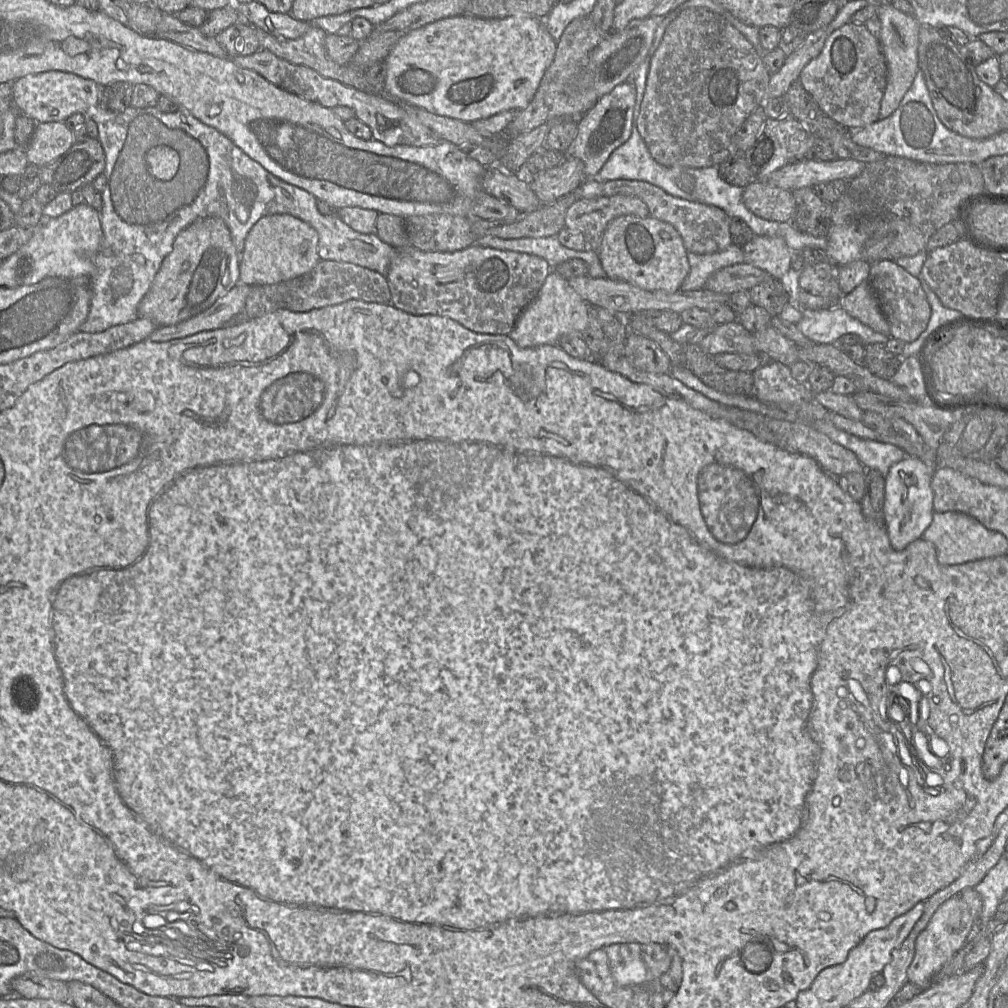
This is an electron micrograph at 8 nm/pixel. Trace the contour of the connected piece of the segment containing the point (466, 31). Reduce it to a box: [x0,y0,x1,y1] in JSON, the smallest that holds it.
[384,15,558,122]

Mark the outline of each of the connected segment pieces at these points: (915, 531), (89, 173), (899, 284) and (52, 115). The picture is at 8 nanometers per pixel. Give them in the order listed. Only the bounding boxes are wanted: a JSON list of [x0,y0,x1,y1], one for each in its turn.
[[884,456,934,551],[40,138,105,194],[869,260,931,343],[11,71,101,123]]

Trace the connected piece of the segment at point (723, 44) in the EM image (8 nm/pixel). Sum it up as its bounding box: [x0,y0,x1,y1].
[637,7,770,168]

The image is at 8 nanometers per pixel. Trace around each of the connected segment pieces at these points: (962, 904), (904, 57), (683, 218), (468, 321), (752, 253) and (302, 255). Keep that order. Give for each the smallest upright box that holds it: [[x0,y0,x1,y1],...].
[[907,894,976,988],[877,4,920,119],[575,178,732,254],[386,244,551,335],[744,236,792,279],[239,214,320,285]]

